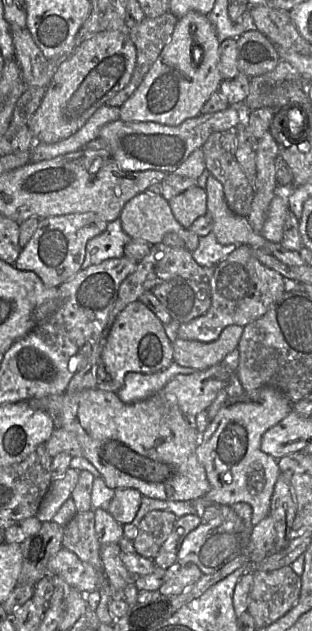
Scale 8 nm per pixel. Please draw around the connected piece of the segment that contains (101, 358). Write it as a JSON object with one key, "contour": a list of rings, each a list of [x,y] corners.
{"contour":[[[140,301],[128,304],[118,314],[107,336],[102,334],[97,352],[96,388],[116,393],[123,386],[127,373],[156,373],[174,362],[173,343],[167,337],[165,325]]]}

